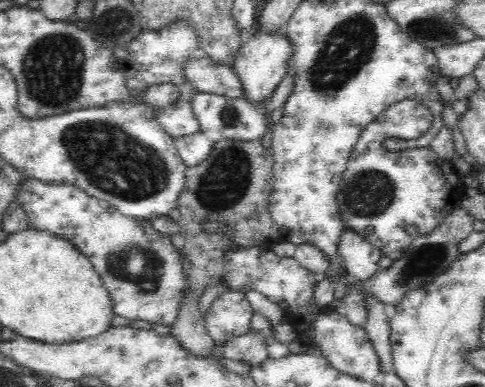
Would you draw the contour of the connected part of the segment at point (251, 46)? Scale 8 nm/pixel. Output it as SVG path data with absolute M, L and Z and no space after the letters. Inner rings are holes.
M255 31L248 41L242 43L230 66L242 87L241 97L254 107L264 106L266 100L272 98L272 94L276 92L276 88L282 82L290 57L291 46L283 34L264 34Z

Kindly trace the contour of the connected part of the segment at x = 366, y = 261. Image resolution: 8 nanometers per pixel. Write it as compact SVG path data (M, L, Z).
M344 226L338 235L337 257L337 264L349 277L370 282L371 276L378 270L381 251L360 234Z

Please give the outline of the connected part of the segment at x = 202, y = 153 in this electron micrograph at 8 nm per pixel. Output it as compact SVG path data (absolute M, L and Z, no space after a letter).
M200 131L190 135L175 136L173 143L182 161L189 167L195 167L208 158L217 142Z

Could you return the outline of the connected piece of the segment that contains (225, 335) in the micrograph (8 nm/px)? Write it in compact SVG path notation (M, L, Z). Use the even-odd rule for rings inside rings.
M223 289L204 316L208 337L221 348L251 331L254 312L245 293Z

